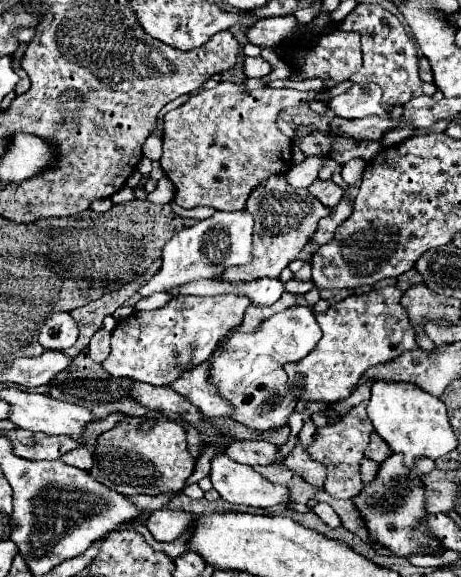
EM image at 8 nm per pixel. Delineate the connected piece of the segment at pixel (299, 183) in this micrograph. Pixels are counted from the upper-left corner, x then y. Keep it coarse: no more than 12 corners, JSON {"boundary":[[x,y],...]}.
{"boundary":[[331,152],[309,156],[287,172],[289,184],[307,188]]}

